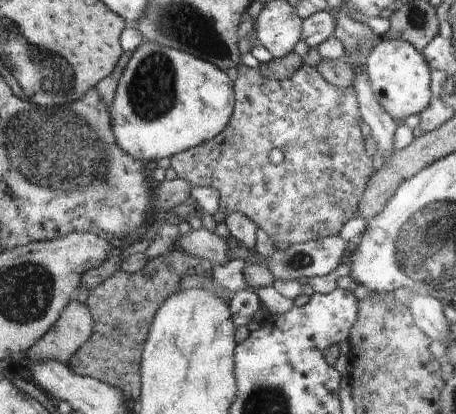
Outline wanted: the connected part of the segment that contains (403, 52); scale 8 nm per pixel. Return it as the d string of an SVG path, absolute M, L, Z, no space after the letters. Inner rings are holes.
M379 38L365 59L365 72L377 103L398 123L419 115L431 101L429 65L423 59L423 54L407 41L384 41Z

